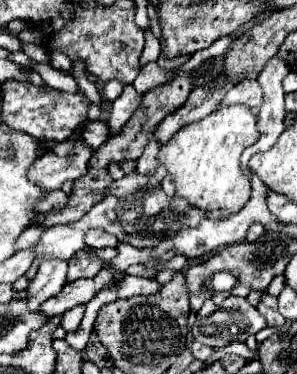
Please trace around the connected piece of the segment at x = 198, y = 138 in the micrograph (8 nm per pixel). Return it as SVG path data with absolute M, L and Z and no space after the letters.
M248 105L220 107L216 113L190 123L176 131L172 139L160 147L160 161L174 175L176 195L188 199L200 209L224 209L228 213L240 211L250 199L250 175L240 169L242 151L260 137L258 119Z

